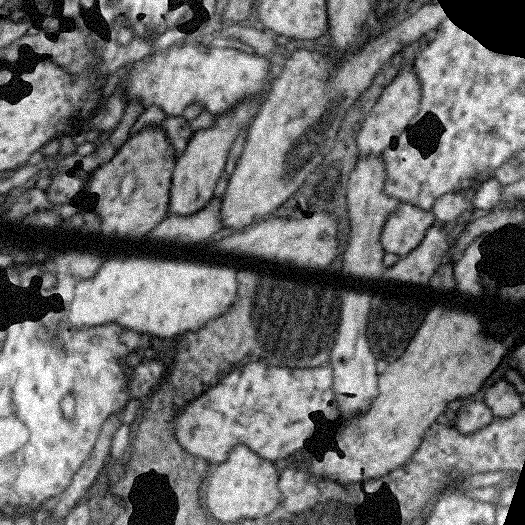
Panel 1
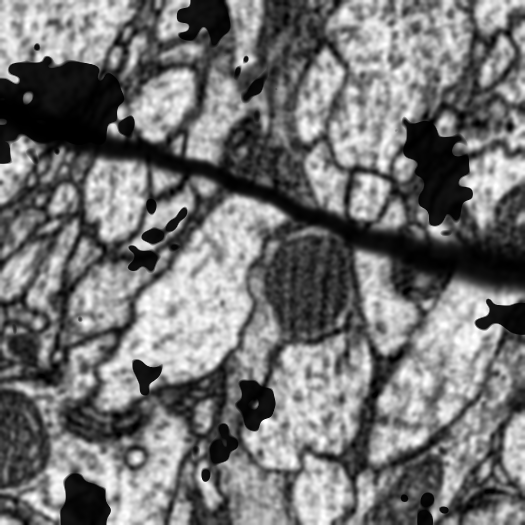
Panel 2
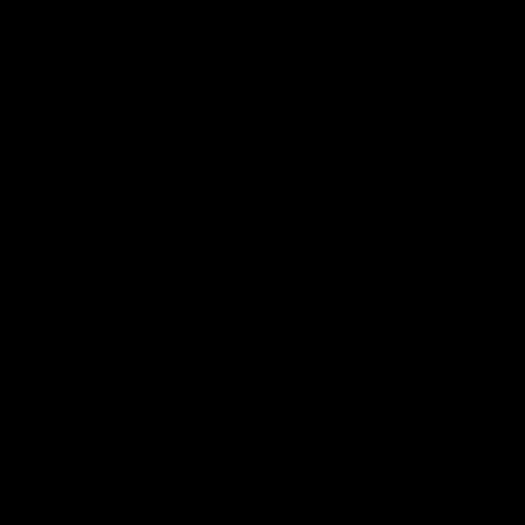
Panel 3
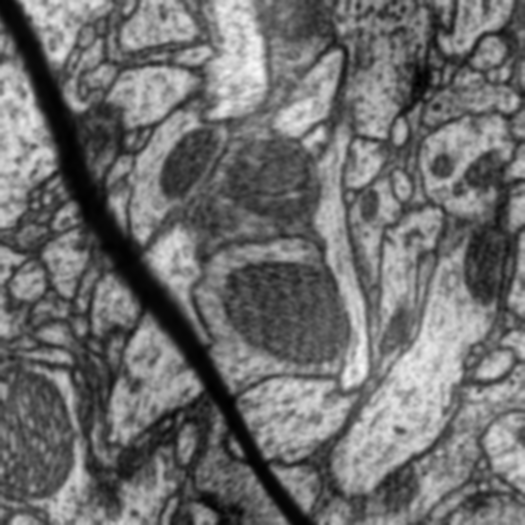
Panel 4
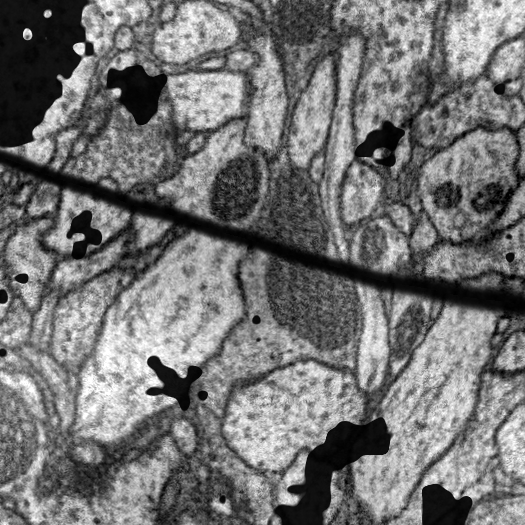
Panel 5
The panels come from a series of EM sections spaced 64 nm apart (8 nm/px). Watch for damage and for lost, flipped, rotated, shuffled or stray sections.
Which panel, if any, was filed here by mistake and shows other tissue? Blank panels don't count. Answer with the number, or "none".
none

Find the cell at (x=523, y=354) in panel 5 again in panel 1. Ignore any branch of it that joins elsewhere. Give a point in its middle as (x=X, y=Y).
(x=475, y=415)

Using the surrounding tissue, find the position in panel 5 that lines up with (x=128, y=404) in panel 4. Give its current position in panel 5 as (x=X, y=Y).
(x=105, y=401)

